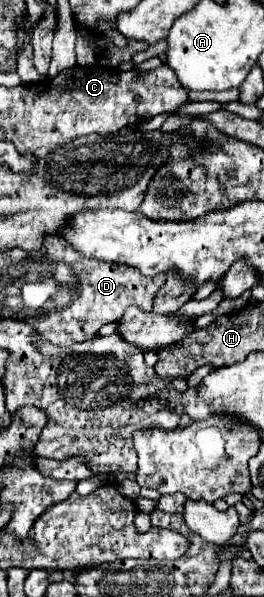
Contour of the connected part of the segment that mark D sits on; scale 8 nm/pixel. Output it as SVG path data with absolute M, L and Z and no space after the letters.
M74 256L74 258L78 258L74 260L76 262L74 268L76 268L82 290L70 304L70 342L94 338L104 324L116 322L118 316L122 316L122 312L126 312L126 308L130 306L152 310L154 298L166 282L166 276L142 276L138 268L130 268L124 264L82 260L80 256Z

